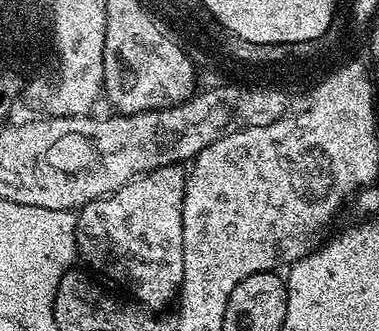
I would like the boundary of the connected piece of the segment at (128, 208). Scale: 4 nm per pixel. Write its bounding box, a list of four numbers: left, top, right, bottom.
[76,164,188,310]

